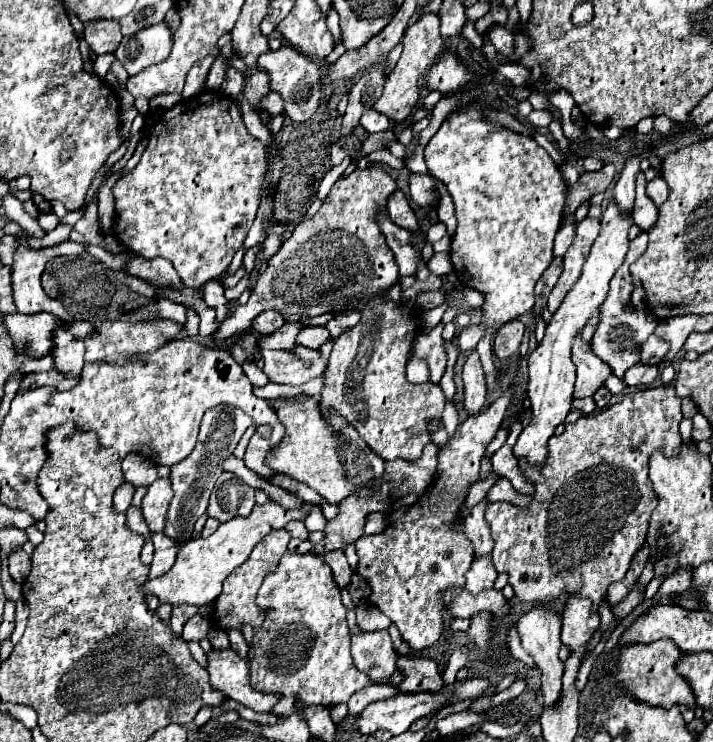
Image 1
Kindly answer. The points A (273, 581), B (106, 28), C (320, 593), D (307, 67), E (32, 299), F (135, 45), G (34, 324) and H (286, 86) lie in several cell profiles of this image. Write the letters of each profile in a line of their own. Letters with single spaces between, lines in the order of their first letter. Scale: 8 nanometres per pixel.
A C
B
D H
E
F
G

